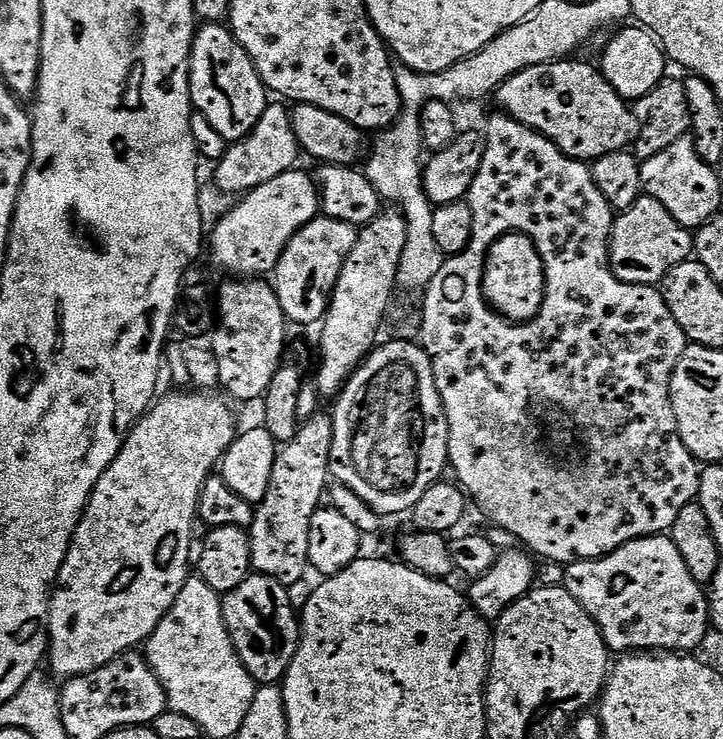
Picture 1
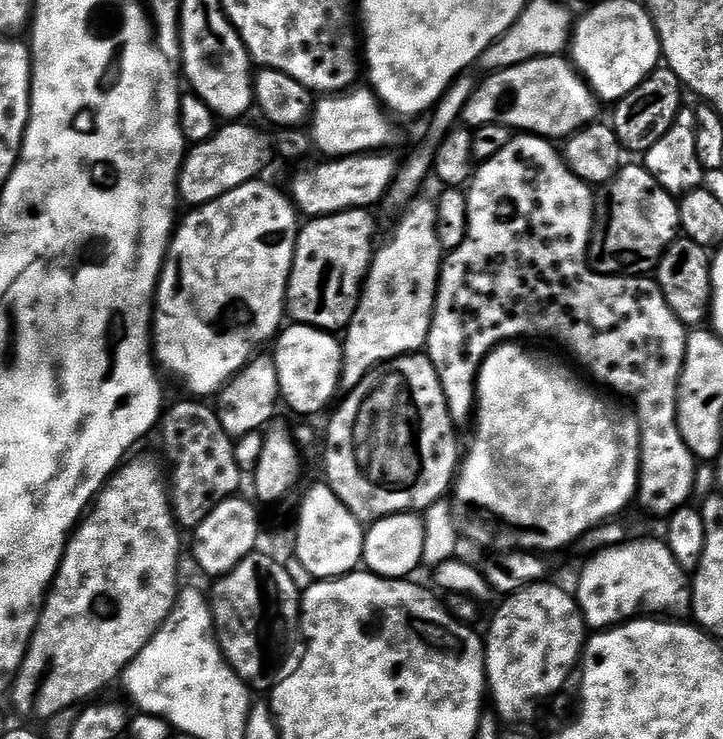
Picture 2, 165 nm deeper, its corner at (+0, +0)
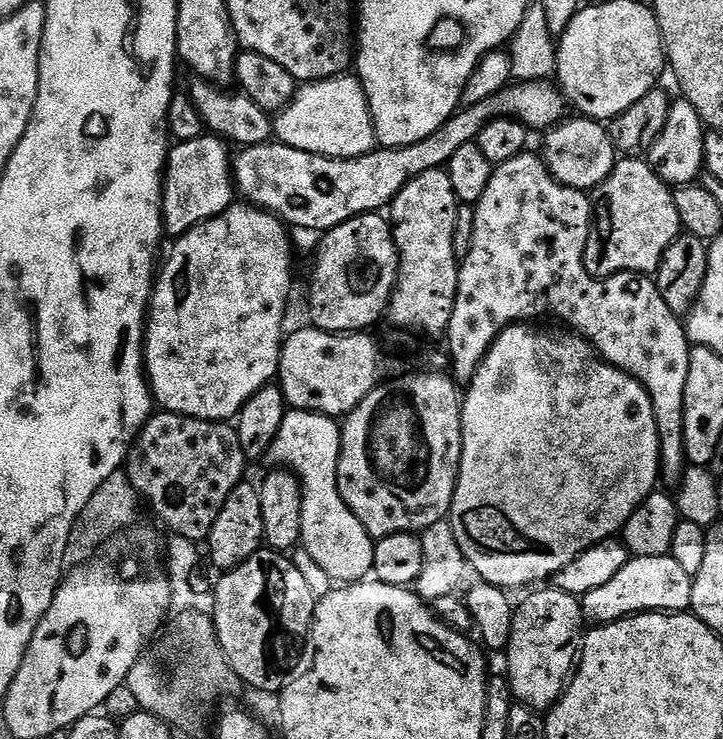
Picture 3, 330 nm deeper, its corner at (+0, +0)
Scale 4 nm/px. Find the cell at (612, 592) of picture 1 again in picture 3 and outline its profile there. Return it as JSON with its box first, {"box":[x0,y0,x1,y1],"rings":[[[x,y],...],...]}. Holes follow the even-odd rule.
{"box":[582,554,692,625],"rings":[[[671,554],[662,557],[635,557],[629,559],[622,571],[611,582],[606,582],[599,590],[590,590],[582,598],[585,621],[593,625],[612,624],[615,620],[622,620],[626,616],[635,616],[641,612],[682,612],[692,607],[692,576],[674,562]]]}

